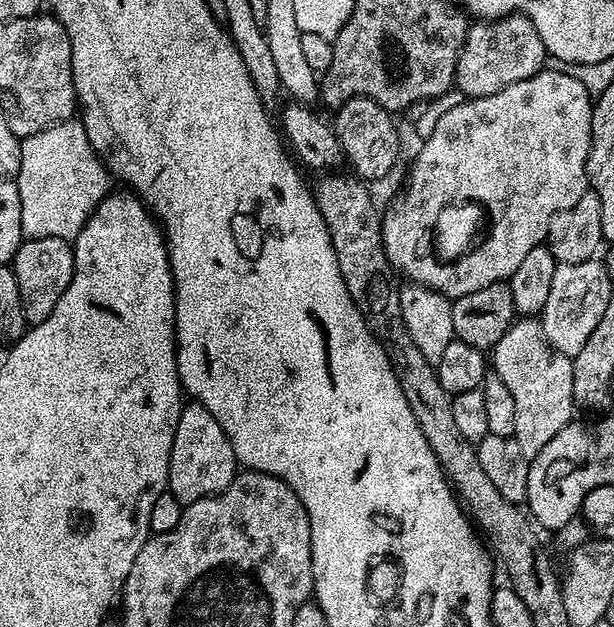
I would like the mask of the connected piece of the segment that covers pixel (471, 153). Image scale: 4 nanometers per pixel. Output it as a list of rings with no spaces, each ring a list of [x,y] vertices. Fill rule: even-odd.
[[[545,68],[526,80],[518,80],[518,84],[502,88],[502,92],[460,100],[457,106],[450,107],[433,124],[428,139],[421,144],[404,191],[393,200],[388,211],[383,211],[380,231],[393,271],[397,275],[405,274],[409,283],[445,294],[449,300],[478,292],[478,288],[486,288],[486,284],[507,282],[530,248],[541,245],[547,239],[553,216],[566,212],[566,208],[574,208],[574,204],[589,193],[588,153],[592,143],[593,105],[593,95],[585,83],[583,86],[572,74]],[[464,198],[484,198],[484,202],[492,206],[492,214],[496,214],[492,242],[488,242],[480,254],[464,258],[460,266],[436,266],[436,262],[432,262],[432,254],[428,254],[432,247],[428,234],[440,213],[447,206],[452,206],[454,200]]]

